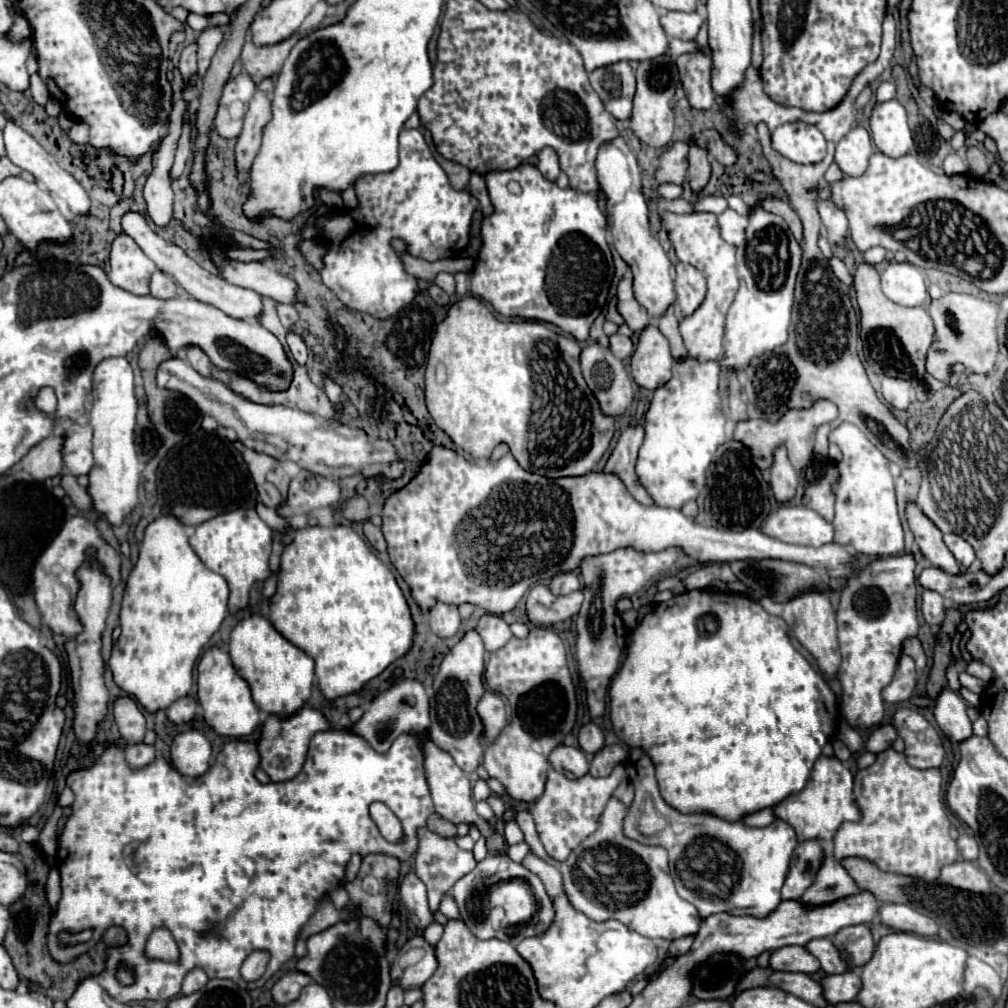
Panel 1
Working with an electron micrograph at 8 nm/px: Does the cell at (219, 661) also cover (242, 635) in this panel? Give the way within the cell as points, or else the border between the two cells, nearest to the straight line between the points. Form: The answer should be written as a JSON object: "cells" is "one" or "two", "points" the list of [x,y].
{"cells":"two","points":[[226,649],[237,674],[248,682],[253,702],[255,702],[262,714]]}

